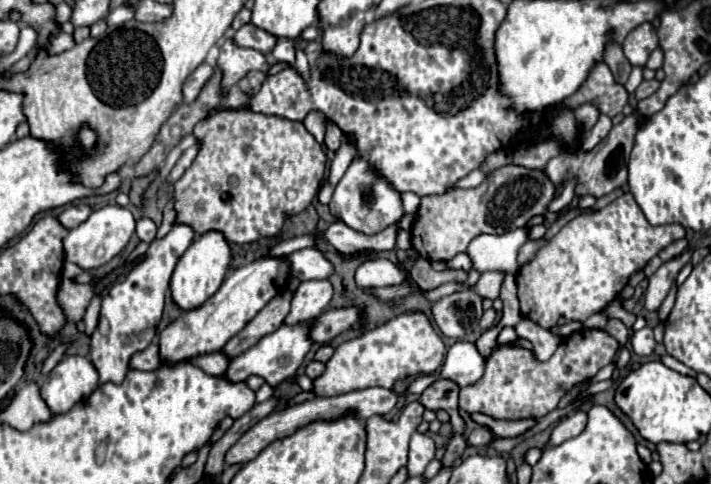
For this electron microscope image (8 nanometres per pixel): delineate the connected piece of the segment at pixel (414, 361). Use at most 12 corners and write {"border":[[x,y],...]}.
{"border":[[422,311],[336,347],[314,381],[332,397],[430,375],[444,343]]}

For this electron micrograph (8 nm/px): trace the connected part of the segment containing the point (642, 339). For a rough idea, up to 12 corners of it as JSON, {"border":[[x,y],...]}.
{"border":[[650,327],[630,337],[632,351],[640,357],[654,353],[656,341]]}

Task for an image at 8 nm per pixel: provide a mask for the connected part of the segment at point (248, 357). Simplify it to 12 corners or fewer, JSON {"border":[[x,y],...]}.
{"border":[[314,319],[282,325],[232,359],[226,379],[292,377],[312,347]]}

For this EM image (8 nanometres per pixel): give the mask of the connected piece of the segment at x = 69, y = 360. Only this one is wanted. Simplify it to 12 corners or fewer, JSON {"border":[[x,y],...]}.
{"border":[[66,355],[40,395],[64,415],[98,387],[96,367]]}

